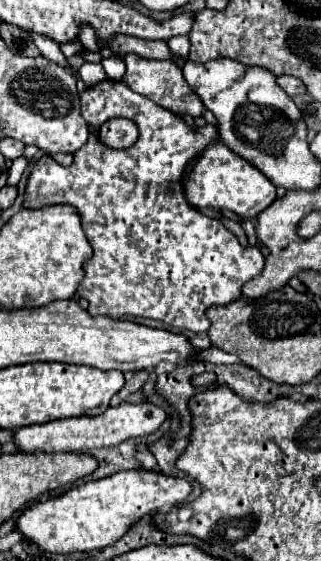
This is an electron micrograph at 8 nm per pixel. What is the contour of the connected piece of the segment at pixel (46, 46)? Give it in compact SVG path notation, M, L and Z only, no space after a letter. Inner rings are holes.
M26 31L26 33L32 37L32 41L36 41L36 47L40 49L40 53L42 53L46 59L52 59L52 61L56 61L58 65L64 65L64 67L70 69L70 65L66 63L66 57L60 53L60 45L56 45L56 41L50 41L50 39L46 39L46 37L40 37L40 33L32 33L32 31Z

